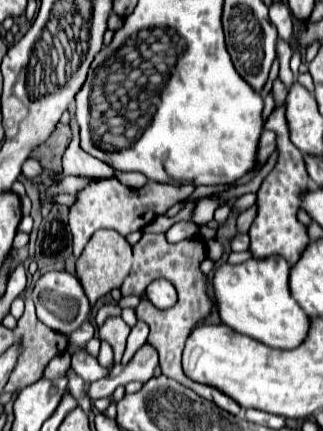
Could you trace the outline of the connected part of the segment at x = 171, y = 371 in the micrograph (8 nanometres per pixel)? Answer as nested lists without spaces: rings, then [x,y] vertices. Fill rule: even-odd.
[[[143,233],[143,237],[133,245],[133,269],[127,275],[127,279],[121,285],[123,295],[133,295],[137,293],[141,297],[141,293],[147,289],[147,285],[155,279],[167,279],[175,285],[177,293],[179,293],[179,301],[165,311],[153,311],[153,303],[149,301],[141,301],[137,307],[137,319],[145,321],[151,327],[149,333],[149,343],[155,345],[155,349],[159,351],[159,367],[161,373],[165,377],[171,377],[175,381],[179,381],[181,385],[193,389],[197,395],[201,395],[207,401],[213,401],[217,407],[225,409],[231,415],[237,415],[241,411],[241,407],[227,397],[225,393],[221,393],[215,387],[209,385],[201,385],[201,383],[193,383],[191,379],[185,377],[183,369],[181,369],[181,351],[185,347],[187,341],[187,333],[191,333],[195,329],[195,325],[203,323],[205,317],[211,313],[213,309],[213,299],[209,295],[209,283],[207,277],[201,273],[199,263],[205,259],[205,245],[199,239],[187,239],[187,241],[179,241],[175,245],[165,241],[163,233]]]

